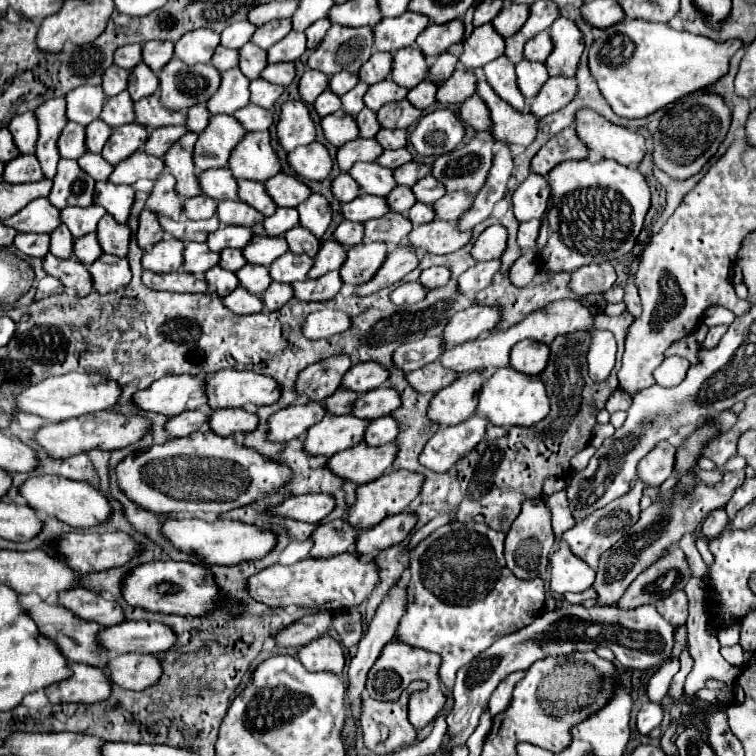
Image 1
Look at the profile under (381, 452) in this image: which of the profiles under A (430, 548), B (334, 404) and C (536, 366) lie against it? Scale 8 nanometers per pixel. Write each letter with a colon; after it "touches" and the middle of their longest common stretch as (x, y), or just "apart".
A: apart
B: apart
C: apart

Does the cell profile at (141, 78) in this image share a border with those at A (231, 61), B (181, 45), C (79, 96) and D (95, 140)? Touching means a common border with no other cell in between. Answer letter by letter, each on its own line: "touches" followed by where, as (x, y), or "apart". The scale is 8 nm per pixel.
A: apart
B: apart
C: apart
D: apart

